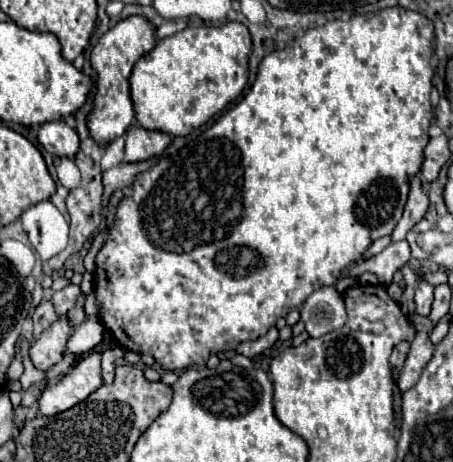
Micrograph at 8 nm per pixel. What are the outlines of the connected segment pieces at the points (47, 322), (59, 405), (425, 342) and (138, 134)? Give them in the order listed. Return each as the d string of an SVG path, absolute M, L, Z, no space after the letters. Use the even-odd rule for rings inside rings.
M45 301L45 303L41 303L37 309L35 309L35 313L33 313L33 325L35 325L35 339L47 329L47 327L51 327L51 323L55 323L59 319L59 315L55 313L55 309L53 309L53 305L51 305L51 301Z
M93 351L89 355L83 355L81 361L77 361L57 385L51 385L43 391L39 409L47 417L63 413L87 399L87 395L97 391L101 385L101 353Z
M417 333L413 343L411 343L411 351L405 359L405 365L399 373L399 379L397 379L397 385L399 385L401 391L407 391L417 383L425 365L433 359L433 353L435 353L435 345L431 343L429 335L427 333Z
M131 127L125 141L125 163L139 163L161 155L171 143L171 137L161 131Z

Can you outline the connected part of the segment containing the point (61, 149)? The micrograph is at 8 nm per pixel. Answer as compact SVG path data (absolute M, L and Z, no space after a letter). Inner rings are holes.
M65 121L41 125L37 139L53 157L73 159L75 151L79 151L79 135Z

